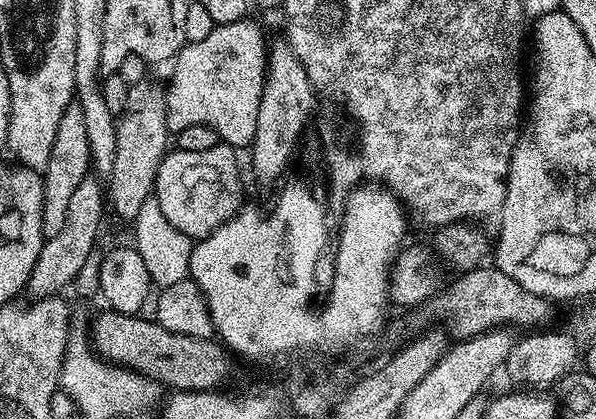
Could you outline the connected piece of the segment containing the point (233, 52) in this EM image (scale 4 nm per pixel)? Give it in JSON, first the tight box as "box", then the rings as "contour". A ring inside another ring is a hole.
{"box":[164,20,268,148],"contour":[[[251,20],[241,22],[223,22],[211,25],[210,31],[203,38],[187,41],[173,59],[174,71],[170,74],[170,87],[166,90],[164,105],[166,108],[166,127],[171,135],[176,136],[192,124],[204,124],[216,132],[216,136],[225,145],[246,148],[256,136],[256,116],[260,116],[262,89],[266,83],[268,65],[268,38]]]}

